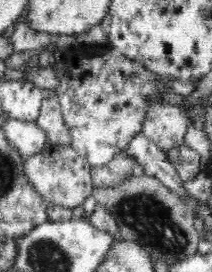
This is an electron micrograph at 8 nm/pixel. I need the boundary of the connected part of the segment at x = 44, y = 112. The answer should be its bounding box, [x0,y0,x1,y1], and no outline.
[35,98,71,147]

